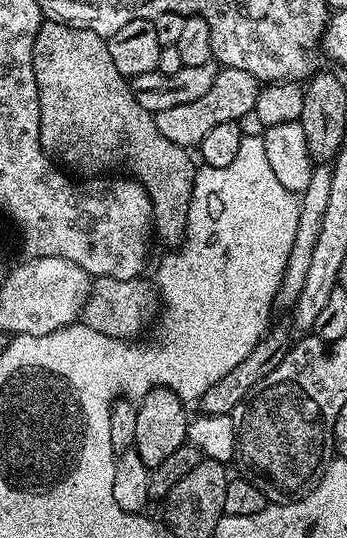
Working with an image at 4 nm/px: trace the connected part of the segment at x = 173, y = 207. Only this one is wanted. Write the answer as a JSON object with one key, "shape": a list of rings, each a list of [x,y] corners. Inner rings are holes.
{"shape":[[[43,22],[33,45],[33,73],[39,98],[41,145],[48,155],[64,168],[76,167],[79,171],[87,171],[83,173],[107,173],[110,172],[107,171],[110,167],[127,166],[131,170],[128,172],[138,179],[147,191],[151,202],[154,234],[158,238],[160,235],[165,242],[172,243],[171,245],[182,243],[183,234],[187,231],[189,205],[193,197],[197,170],[192,152],[161,137],[161,129],[157,129],[154,114],[137,105],[128,80],[121,73],[117,73],[117,65],[113,65],[113,57],[109,57],[106,38],[89,29],[81,29],[70,22],[67,23]]]}

